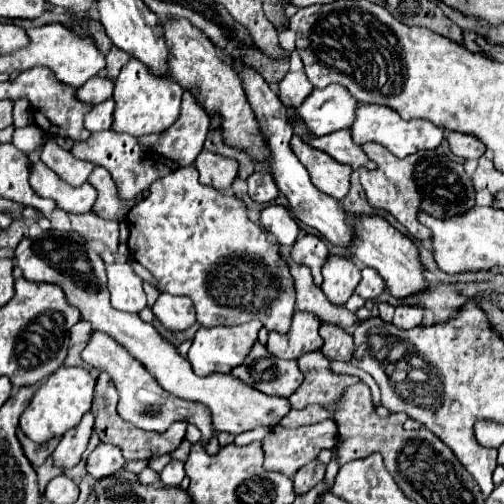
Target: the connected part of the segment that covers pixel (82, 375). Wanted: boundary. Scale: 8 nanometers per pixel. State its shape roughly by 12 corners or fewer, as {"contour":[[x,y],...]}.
{"contour":[[60,367],[34,393],[20,429],[62,437],[90,409],[96,379]]}

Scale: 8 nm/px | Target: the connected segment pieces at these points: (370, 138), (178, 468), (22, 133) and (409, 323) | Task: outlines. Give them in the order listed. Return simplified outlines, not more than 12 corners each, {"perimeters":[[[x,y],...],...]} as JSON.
{"perimeters":[[[358,105],[356,145],[378,143],[400,159],[436,149],[444,131],[404,121],[384,105]],[[172,459],[162,471],[166,487],[178,487],[184,479],[184,463]],[[36,125],[14,129],[12,143],[24,153],[42,147]],[[396,307],[392,325],[408,331],[424,317],[422,307]]]}

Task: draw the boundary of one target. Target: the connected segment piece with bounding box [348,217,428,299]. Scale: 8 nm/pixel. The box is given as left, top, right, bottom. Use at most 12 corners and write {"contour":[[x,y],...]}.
{"contour":[[382,217],[352,219],[350,257],[404,299],[428,289],[420,253]]}

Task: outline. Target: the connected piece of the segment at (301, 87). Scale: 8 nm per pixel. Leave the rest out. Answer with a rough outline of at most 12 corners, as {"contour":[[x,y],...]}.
{"contour":[[286,73],[278,83],[278,99],[300,107],[312,83],[304,75]]}

